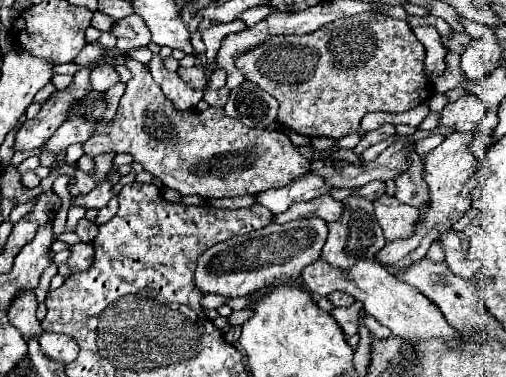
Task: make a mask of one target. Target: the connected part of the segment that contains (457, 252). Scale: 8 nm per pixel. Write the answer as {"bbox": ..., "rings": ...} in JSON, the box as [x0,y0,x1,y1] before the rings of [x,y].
{"bbox":[437,228,481,280],"rings":[[[451,228],[449,232],[443,232],[437,242],[445,250],[445,262],[451,268],[451,272],[461,276],[461,278],[473,280],[473,276],[477,274],[477,268],[481,268],[481,264],[467,260],[467,240],[465,240],[465,234],[459,234],[457,230]]]}

